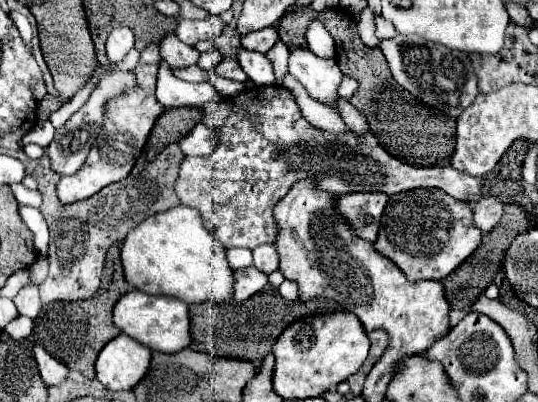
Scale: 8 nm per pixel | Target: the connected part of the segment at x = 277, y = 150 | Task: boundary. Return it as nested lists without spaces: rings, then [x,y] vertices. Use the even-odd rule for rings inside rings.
[[[252,87],[242,91],[236,97],[222,99],[206,107],[204,121],[218,131],[218,145],[208,157],[186,157],[180,165],[180,177],[176,181],[176,195],[178,199],[188,205],[196,207],[202,217],[206,229],[216,235],[216,239],[226,247],[246,247],[254,249],[262,243],[272,243],[276,237],[276,225],[272,219],[272,207],[288,193],[288,189],[306,177],[318,175],[318,189],[330,191],[334,195],[346,195],[354,191],[380,191],[386,195],[394,195],[408,189],[418,187],[436,187],[452,195],[460,201],[480,201],[482,197],[482,179],[472,175],[460,173],[454,167],[412,167],[388,155],[374,135],[358,137],[356,133],[348,135],[330,135],[316,127],[312,127],[300,115],[298,105],[292,99],[292,93],[284,87]]]

